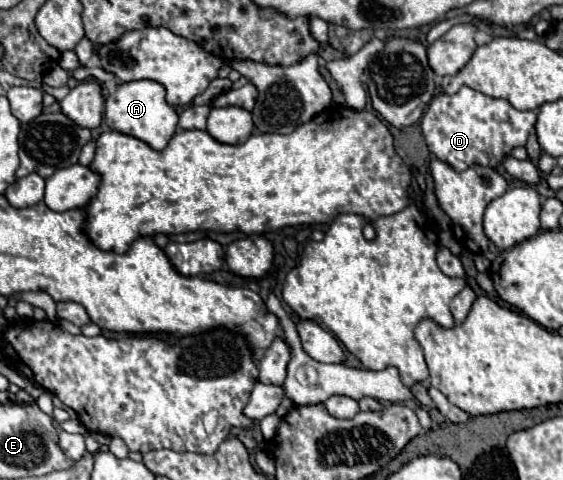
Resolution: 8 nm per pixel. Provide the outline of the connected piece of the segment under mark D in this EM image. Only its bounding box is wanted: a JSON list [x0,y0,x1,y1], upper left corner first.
[422,86,534,172]

